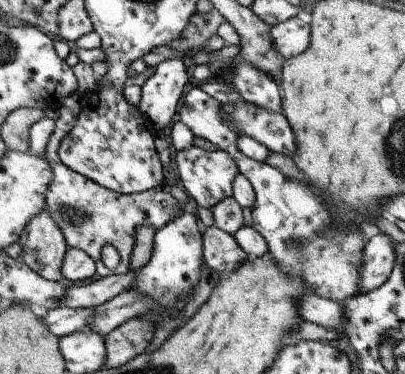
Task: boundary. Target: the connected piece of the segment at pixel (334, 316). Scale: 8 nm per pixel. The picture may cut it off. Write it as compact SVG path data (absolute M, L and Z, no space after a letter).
M308 292L298 298L296 306L298 304L300 304L298 312L300 312L300 317L303 320L320 324L324 328L332 328L332 330L344 332L343 303L332 302L332 300Z

